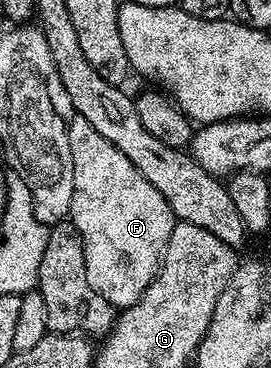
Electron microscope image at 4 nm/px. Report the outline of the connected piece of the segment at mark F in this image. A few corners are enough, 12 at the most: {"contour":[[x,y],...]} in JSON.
{"contour":[[90,121],[68,124],[90,285],[132,307],[178,222]]}

